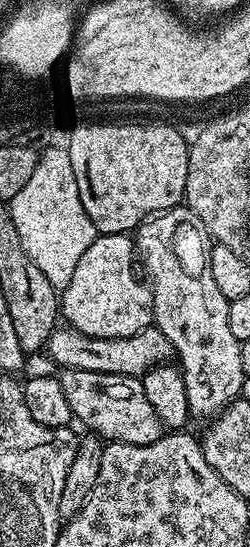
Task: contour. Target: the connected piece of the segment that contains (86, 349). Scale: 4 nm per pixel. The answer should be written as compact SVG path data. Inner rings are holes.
M59 326L50 335L49 352L51 358L59 364L57 367L62 370L75 368L76 370L92 370L93 372L120 372L126 369L129 375L141 377L154 365L169 361L172 356L172 347L168 338L164 338L160 329L153 326L145 328L142 332L137 332L135 336L129 336L128 338L108 338L100 341L91 336L85 336L83 332L78 332L75 328ZM121 348L130 352L130 356L124 357L123 360L114 356L110 360L110 352L118 352Z

